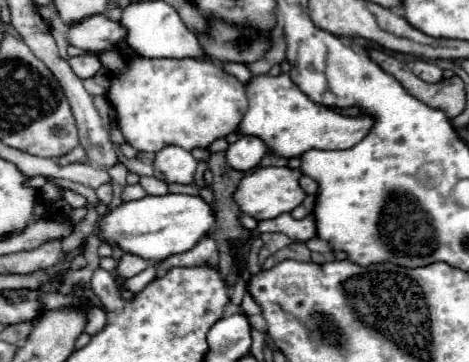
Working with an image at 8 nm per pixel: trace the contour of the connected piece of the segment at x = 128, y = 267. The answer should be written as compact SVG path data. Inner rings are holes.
M124 253L122 259L118 261L118 269L116 269L116 275L122 277L122 279L130 279L134 275L138 275L140 271L144 271L146 267L154 265L154 261L146 261L142 257L134 257L132 253Z

